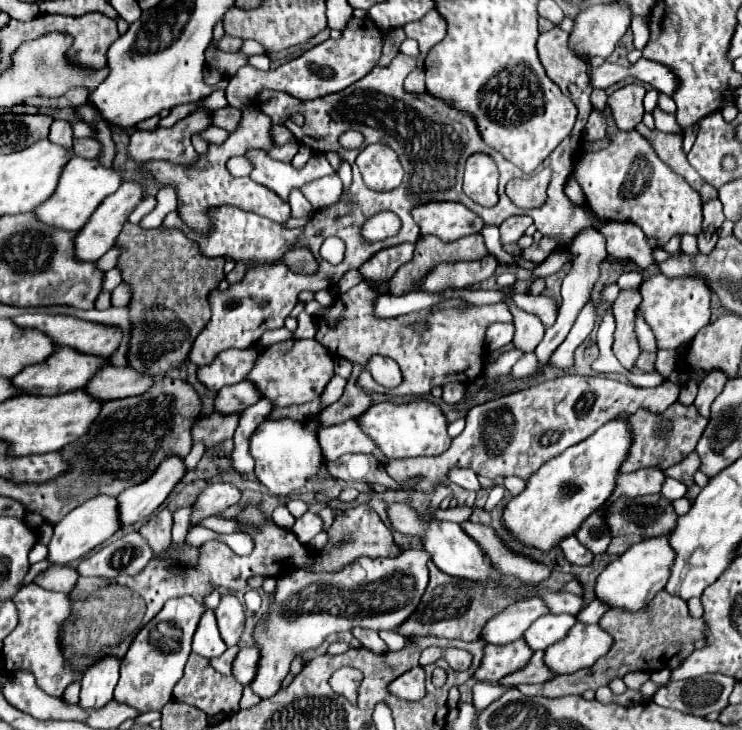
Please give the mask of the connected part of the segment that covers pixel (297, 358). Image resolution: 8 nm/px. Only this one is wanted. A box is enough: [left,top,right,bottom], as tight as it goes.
[245,340,333,408]

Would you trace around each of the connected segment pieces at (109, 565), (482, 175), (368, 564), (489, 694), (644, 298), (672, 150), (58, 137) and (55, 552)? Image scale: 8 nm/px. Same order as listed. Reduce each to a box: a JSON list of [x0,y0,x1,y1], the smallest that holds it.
[[77,532,155,578],[463,154,497,206],[251,550,427,698],[473,682,509,712],[637,274,711,350],[637,122,717,204],[49,120,73,152],[47,496,119,566]]

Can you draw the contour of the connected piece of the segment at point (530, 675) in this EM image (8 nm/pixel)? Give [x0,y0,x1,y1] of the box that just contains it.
[501,652,553,686]

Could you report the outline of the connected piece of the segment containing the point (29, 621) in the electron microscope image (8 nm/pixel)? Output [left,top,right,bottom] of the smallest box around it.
[3,582,82,696]

